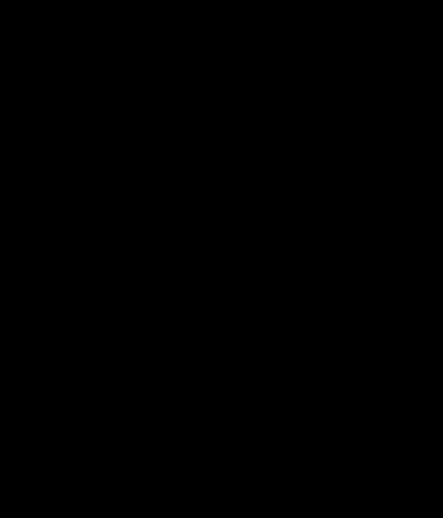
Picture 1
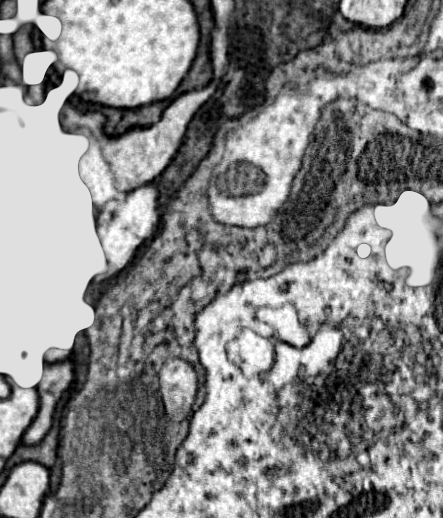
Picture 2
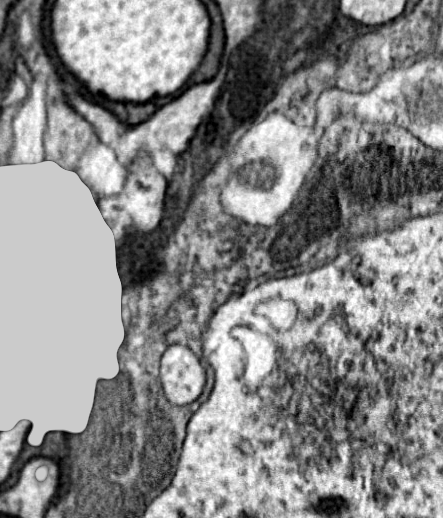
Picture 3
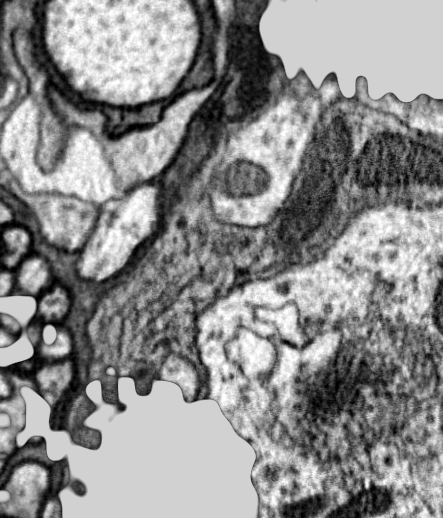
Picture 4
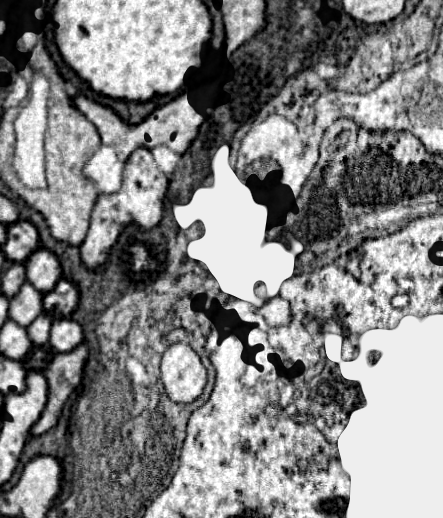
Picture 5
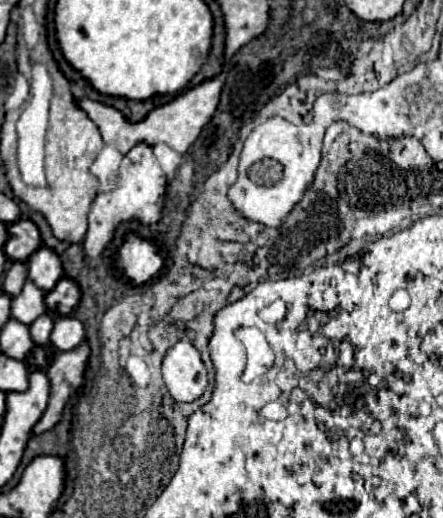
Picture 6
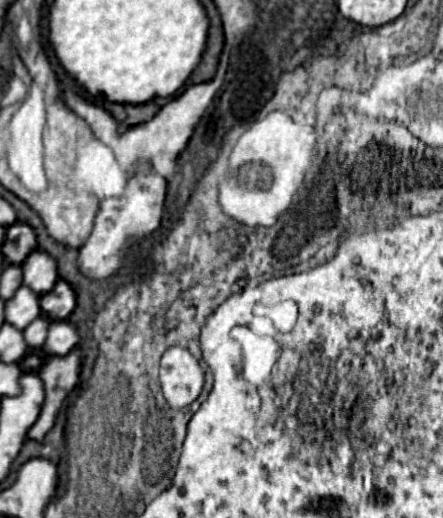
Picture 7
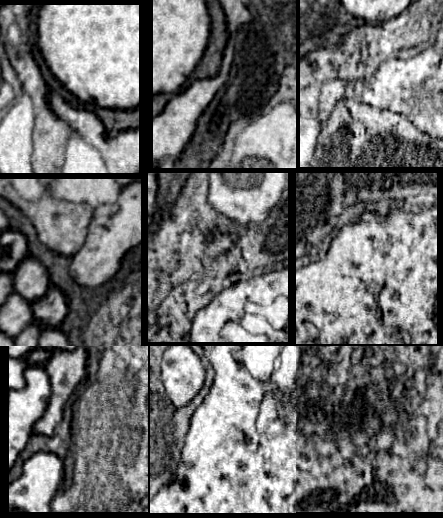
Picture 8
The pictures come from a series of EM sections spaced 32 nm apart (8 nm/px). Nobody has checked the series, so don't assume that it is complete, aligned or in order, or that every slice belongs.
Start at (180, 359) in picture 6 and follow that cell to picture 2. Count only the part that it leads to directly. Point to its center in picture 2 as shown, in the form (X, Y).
(178, 392)

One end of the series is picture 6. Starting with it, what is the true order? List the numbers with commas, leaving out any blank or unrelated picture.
6, 5, 3, 7, 8, 4, 2

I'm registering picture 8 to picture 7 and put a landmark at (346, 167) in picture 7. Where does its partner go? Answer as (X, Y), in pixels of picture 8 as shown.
(350, 161)

